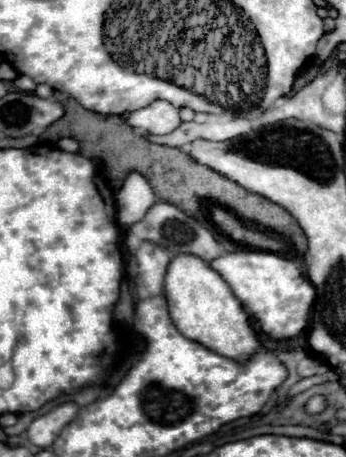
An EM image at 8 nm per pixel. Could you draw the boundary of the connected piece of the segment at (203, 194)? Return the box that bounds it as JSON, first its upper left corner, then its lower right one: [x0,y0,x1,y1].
[41,91,307,253]

